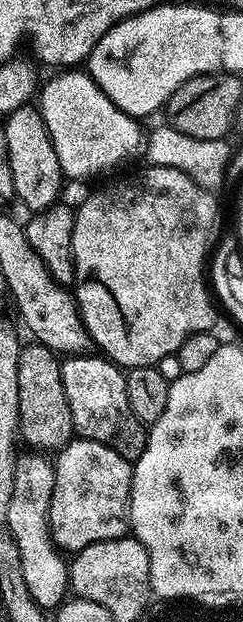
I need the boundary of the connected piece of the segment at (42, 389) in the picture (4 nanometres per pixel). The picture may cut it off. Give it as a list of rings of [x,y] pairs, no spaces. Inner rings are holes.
[[[29,343],[19,355],[19,437],[30,445],[30,450],[54,449],[60,451],[74,440],[71,407],[63,391],[61,361],[58,354],[40,343]]]

